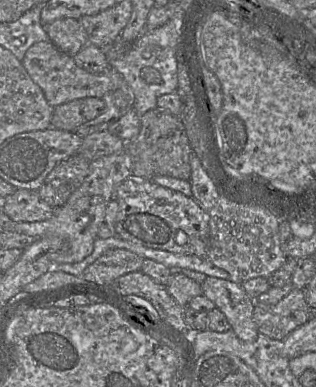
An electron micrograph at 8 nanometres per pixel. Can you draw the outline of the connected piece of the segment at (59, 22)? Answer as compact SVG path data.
M60 18L43 27L49 41L69 56L73 57L88 44L87 34L78 19Z

